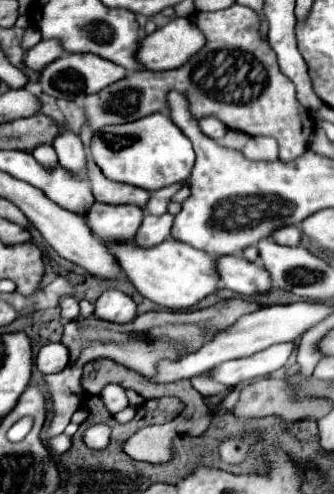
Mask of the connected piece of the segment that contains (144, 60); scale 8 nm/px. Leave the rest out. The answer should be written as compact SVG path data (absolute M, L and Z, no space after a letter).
M172 19L162 29L140 39L136 61L148 71L166 71L184 65L204 45L204 35L188 19Z

